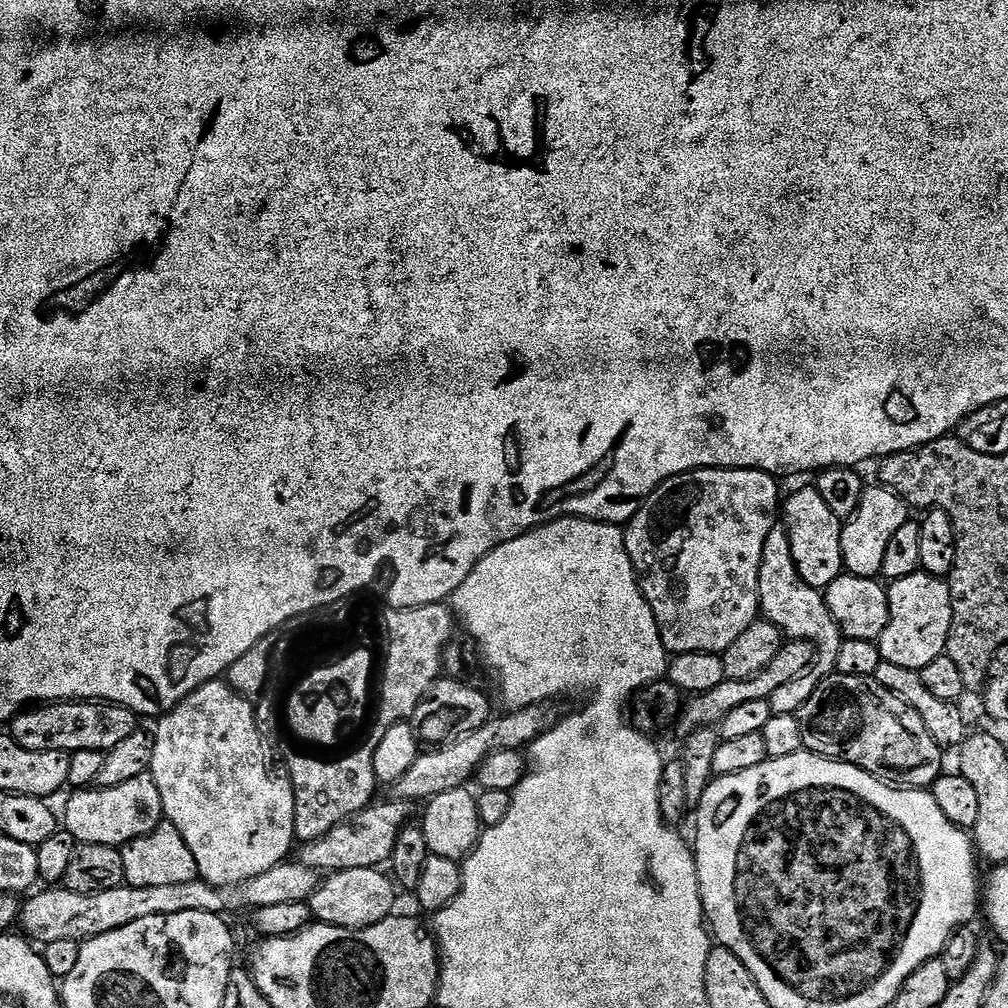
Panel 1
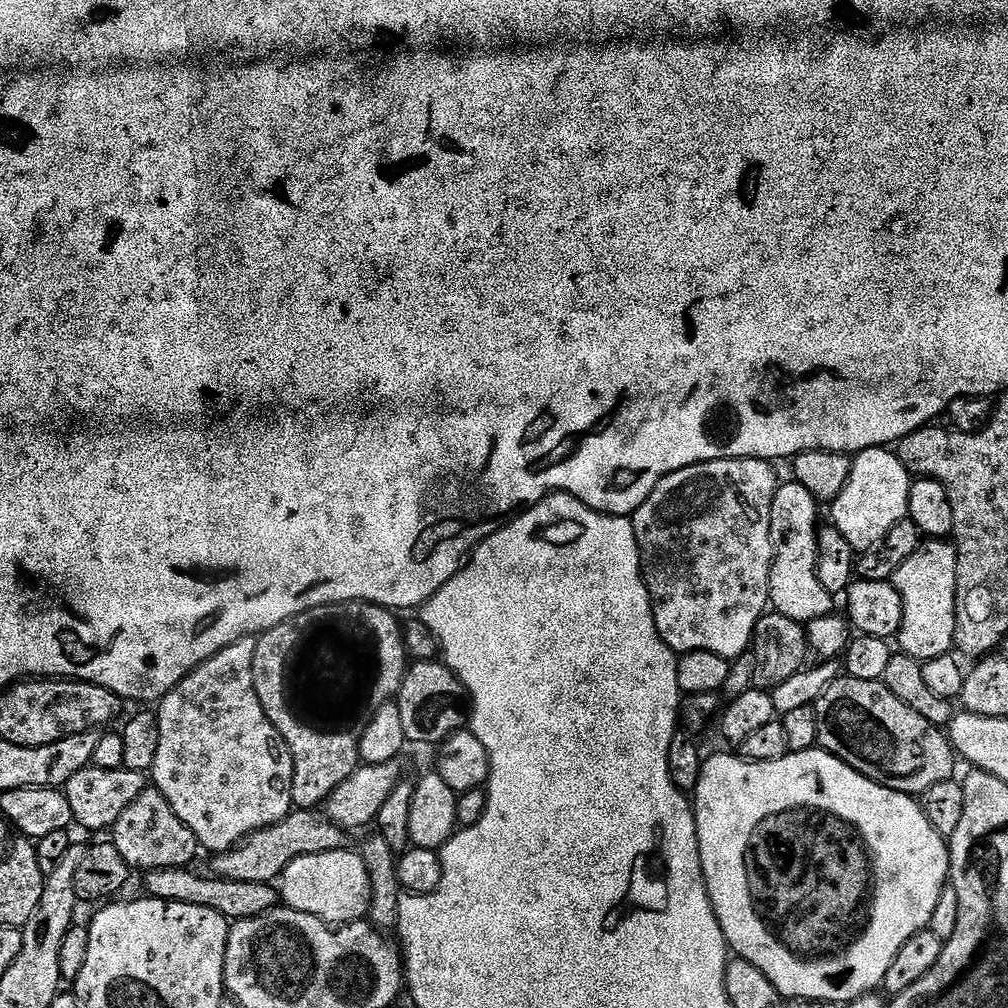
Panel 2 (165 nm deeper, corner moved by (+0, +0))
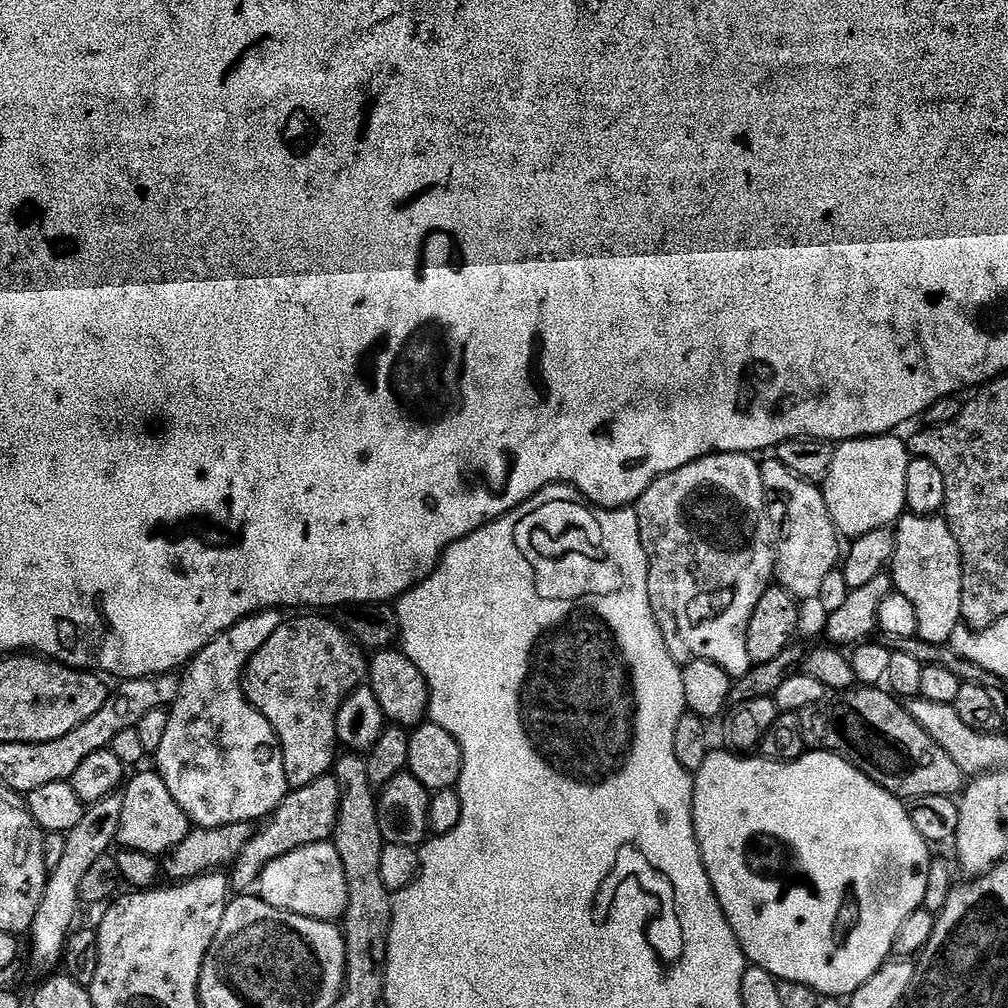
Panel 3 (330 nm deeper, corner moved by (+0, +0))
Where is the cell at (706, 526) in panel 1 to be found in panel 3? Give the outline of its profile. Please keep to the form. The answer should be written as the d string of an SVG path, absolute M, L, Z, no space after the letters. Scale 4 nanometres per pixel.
M717 452L714 456L704 456L701 460L696 460L676 472L659 476L636 501L634 511L638 518L642 550L646 554L648 563L650 606L654 610L658 630L662 630L662 638L666 638L666 650L670 650L677 664L683 666L692 663L693 660L705 660L712 662L714 666L720 666L733 678L745 676L751 671L753 663L746 650L746 634L750 618L754 614L754 606L758 606L762 594L766 594L766 590L773 583L776 571L774 544L771 539L768 541L768 516L764 513L764 500L766 501L766 493L757 457L747 452Z

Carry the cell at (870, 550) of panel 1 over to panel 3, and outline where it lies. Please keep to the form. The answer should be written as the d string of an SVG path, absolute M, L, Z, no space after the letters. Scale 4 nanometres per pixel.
M885 434L865 436L863 440L845 440L833 451L830 474L824 479L822 491L830 518L841 537L855 538L874 530L891 529L905 515L906 470L910 453L907 443L898 437L896 434Z

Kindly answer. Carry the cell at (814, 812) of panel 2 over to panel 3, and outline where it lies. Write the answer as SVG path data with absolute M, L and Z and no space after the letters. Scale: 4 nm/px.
M727 750L719 751L709 751L706 762L702 762L702 766L694 774L692 817L706 874L726 914L726 922L730 922L730 930L734 930L745 957L755 967L766 970L777 980L810 986L824 998L851 997L858 986L862 986L862 982L874 978L877 970L889 963L894 938L898 938L902 922L906 922L906 918L910 918L914 910L924 907L926 882L930 878L930 866L934 859L933 853L928 853L928 841L914 830L914 822L910 822L905 801L901 797L891 796L873 780L866 778L866 774L862 774L853 764L831 750L805 751L803 756L788 764L778 764L775 760L763 758L745 758Z

